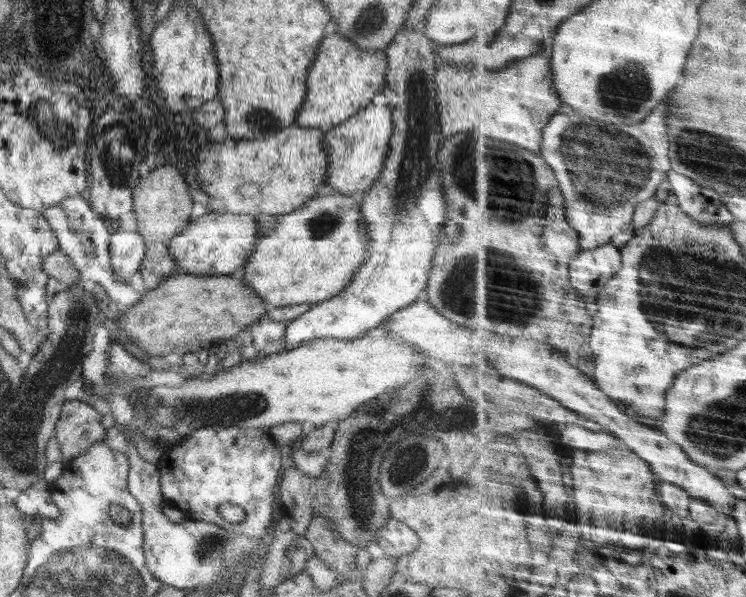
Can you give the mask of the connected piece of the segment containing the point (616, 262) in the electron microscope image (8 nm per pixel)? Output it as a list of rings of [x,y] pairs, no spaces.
[[[613,242],[595,249],[583,250],[571,262],[571,281],[588,302],[599,298],[598,294],[622,271],[623,254]]]

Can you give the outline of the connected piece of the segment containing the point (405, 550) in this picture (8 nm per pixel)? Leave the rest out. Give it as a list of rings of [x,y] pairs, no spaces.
[[[390,519],[377,532],[378,546],[386,555],[394,558],[410,555],[418,546],[420,539],[414,530],[404,522]]]

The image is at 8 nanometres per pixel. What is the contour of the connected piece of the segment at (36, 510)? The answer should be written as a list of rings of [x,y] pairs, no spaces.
[[[46,480],[34,482],[34,486],[28,490],[20,491],[13,504],[20,510],[23,517],[30,516],[34,520],[36,516],[39,516],[40,518],[56,520],[61,511],[58,509],[58,505],[52,502],[50,487],[51,484],[48,484]]]

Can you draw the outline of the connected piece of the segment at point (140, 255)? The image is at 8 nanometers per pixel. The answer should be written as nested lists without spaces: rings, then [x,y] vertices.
[[[119,225],[112,227],[110,247],[110,264],[114,275],[127,283],[139,271],[146,252],[144,239],[137,230],[122,229]]]

